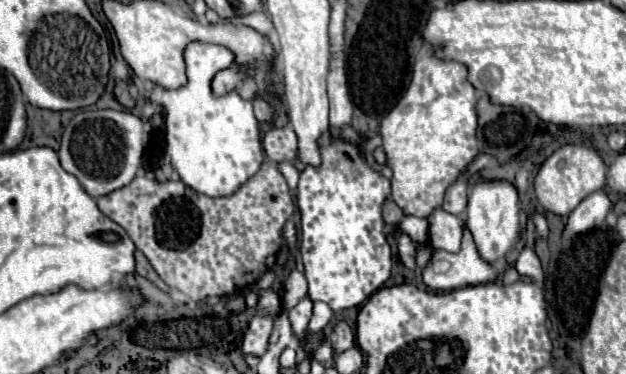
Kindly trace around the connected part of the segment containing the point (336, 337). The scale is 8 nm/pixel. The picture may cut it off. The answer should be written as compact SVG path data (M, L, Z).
M340 321L340 323L330 331L328 341L330 341L330 345L332 345L334 355L340 355L342 351L346 351L346 349L350 349L350 347L356 345L354 331L352 331L344 321Z

